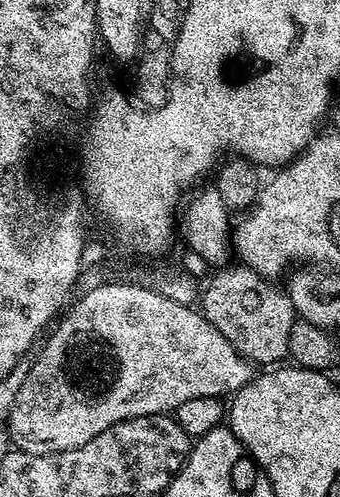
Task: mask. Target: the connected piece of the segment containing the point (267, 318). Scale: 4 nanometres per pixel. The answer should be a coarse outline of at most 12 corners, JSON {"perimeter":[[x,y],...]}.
{"perimeter":[[230,263],[202,316],[258,367],[285,362],[289,292]]}

